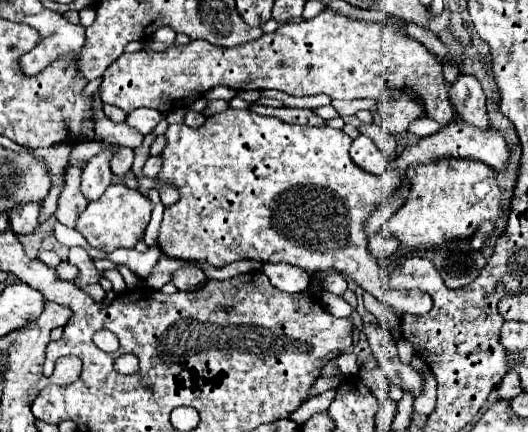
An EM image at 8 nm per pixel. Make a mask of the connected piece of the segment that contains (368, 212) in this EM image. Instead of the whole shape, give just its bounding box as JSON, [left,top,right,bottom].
[158,108,508,332]

